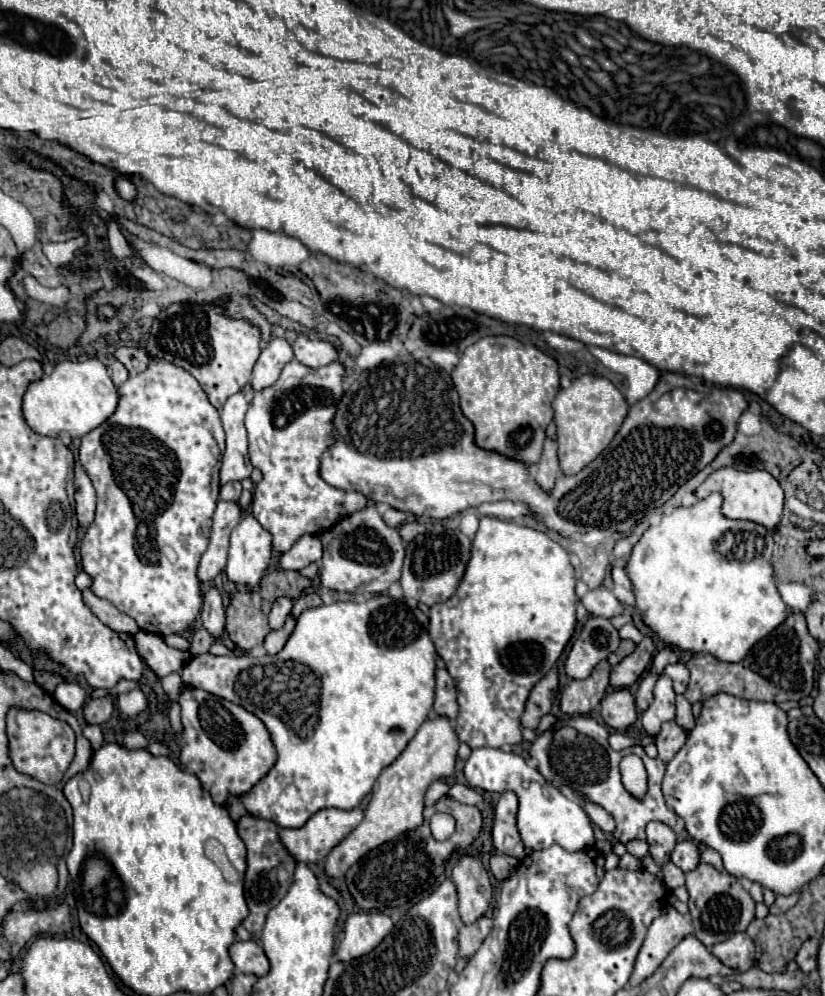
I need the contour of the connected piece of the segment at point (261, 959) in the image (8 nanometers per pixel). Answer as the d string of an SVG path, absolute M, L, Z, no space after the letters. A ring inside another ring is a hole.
M236 940L230 946L230 958L232 958L236 970L242 974L264 976L270 970L270 964L268 964L264 950L254 940L248 940L248 942Z

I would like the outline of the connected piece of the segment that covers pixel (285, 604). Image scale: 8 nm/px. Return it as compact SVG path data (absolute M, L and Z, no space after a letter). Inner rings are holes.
M278 598L270 610L270 628L278 630L284 626L288 614L292 610L292 600L290 598Z

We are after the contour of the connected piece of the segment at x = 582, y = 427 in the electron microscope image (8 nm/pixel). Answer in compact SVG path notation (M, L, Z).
M584 374L570 388L560 390L552 400L554 422L558 426L558 458L564 474L576 474L588 466L614 438L628 414L628 402L622 392L606 378Z

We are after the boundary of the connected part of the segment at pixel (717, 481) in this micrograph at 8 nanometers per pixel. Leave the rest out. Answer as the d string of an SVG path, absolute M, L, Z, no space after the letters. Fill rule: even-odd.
M720 468L714 474L710 474L694 492L696 498L706 498L712 492L720 492L724 496L722 512L728 518L734 520L752 520L758 524L764 524L768 530L774 530L780 524L782 518L782 506L784 506L784 494L778 484L778 480L768 474L766 470L732 470L732 468Z

